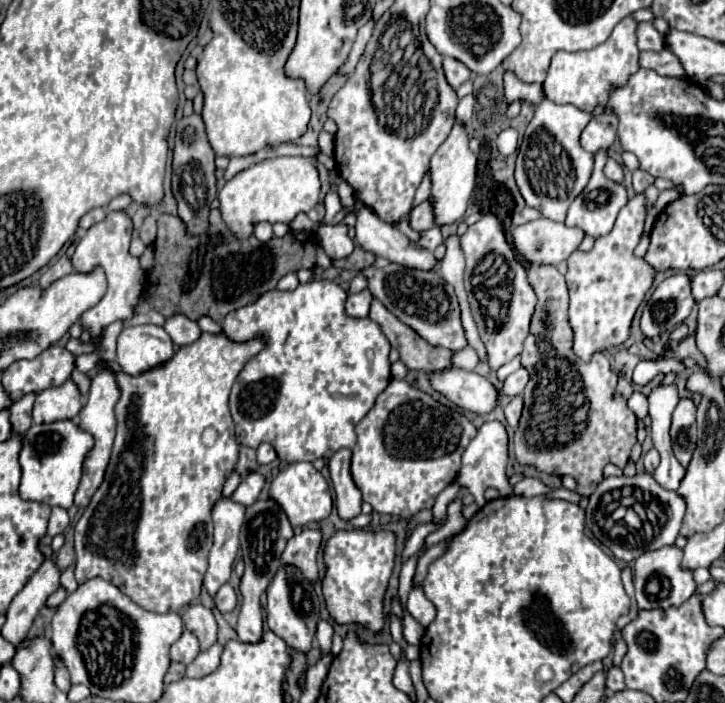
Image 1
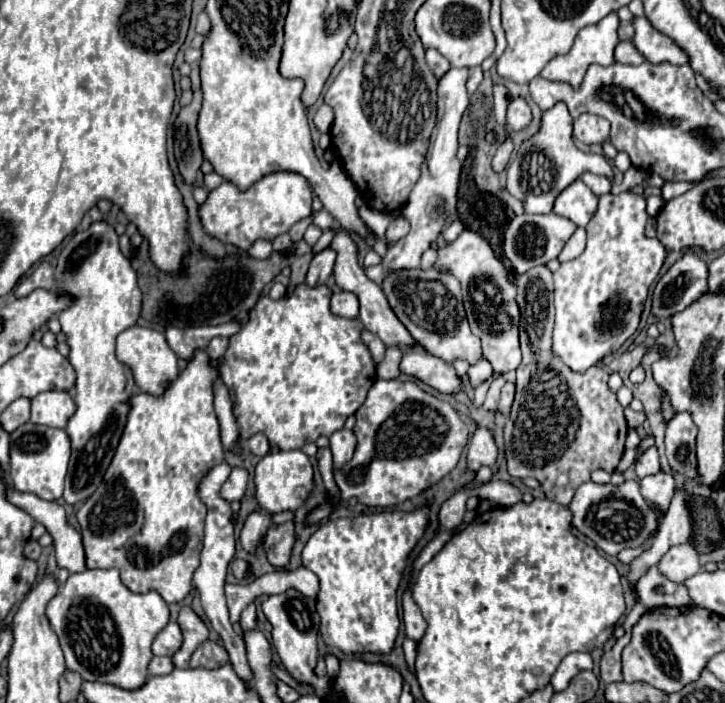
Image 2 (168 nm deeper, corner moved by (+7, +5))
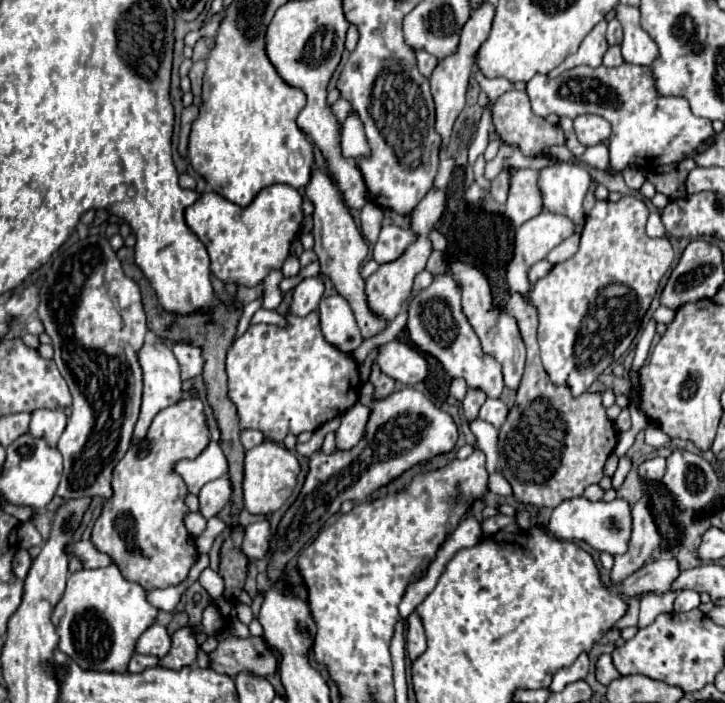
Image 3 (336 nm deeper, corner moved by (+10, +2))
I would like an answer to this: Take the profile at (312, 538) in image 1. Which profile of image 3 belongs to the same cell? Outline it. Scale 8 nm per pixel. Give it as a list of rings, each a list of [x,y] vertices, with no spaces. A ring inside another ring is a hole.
[[[260,520],[254,522],[250,526],[246,526],[246,534],[244,534],[244,542],[242,542],[242,552],[248,558],[254,560],[262,560],[268,554],[268,544],[270,544],[270,522],[268,520]]]

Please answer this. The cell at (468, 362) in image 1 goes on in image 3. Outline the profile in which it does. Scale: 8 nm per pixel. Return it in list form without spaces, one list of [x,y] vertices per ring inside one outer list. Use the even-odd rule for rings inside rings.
[[[454,378],[450,384],[450,396],[454,396],[456,400],[462,400],[466,394],[466,380],[464,378]]]

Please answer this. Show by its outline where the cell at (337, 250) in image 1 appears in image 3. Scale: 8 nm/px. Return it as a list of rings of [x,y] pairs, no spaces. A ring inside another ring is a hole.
[[[310,276],[304,278],[296,288],[294,288],[294,298],[292,298],[292,306],[290,312],[294,312],[296,316],[306,316],[312,310],[318,308],[318,302],[324,294],[324,282],[320,276]]]

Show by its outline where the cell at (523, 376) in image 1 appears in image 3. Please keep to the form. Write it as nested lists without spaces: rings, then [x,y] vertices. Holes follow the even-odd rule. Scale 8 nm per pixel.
[[[488,398],[482,404],[482,408],[480,408],[480,418],[486,420],[486,422],[490,422],[490,424],[494,424],[496,428],[502,426],[502,422],[506,420],[506,414],[508,414],[508,408],[506,408],[506,404],[502,400]]]

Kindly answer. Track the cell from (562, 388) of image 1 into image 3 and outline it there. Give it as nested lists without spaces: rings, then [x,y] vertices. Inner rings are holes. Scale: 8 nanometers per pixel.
[[[514,292],[506,310],[518,322],[528,358],[516,402],[500,428],[500,472],[512,484],[518,502],[538,508],[556,508],[568,498],[582,496],[586,486],[602,480],[604,464],[618,444],[618,432],[606,416],[602,392],[586,390],[580,396],[572,396],[570,388],[550,382],[538,356],[538,310],[532,304],[530,294],[524,296]]]

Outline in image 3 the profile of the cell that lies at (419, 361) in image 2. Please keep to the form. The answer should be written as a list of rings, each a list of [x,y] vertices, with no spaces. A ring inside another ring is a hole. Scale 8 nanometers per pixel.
[[[398,340],[384,344],[376,362],[384,374],[408,386],[424,382],[430,374],[426,358],[416,348],[410,348]]]

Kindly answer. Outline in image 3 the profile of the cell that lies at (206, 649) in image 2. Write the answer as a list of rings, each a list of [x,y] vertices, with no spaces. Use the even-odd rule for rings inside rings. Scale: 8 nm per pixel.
[[[230,636],[218,644],[214,652],[208,654],[210,668],[218,674],[236,676],[240,670],[250,670],[252,674],[266,676],[276,670],[278,662],[270,648],[264,646],[262,638],[236,638]]]

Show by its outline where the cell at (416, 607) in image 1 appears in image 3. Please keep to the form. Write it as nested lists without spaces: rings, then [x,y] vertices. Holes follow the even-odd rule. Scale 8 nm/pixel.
[[[416,612],[408,616],[408,632],[406,632],[406,652],[414,660],[426,650],[426,632],[422,620]]]

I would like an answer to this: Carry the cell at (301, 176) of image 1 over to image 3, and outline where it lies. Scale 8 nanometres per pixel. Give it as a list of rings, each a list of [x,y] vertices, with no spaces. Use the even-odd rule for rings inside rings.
[[[272,184],[264,190],[260,190],[258,196],[252,200],[252,204],[246,208],[242,208],[210,190],[186,210],[188,228],[200,238],[200,242],[208,250],[212,274],[224,282],[238,282],[244,286],[256,286],[258,282],[262,282],[266,278],[266,274],[270,270],[282,268],[282,262],[286,260],[288,250],[290,250],[290,242],[301,233],[303,219],[302,196],[296,188],[292,188],[288,184]]]

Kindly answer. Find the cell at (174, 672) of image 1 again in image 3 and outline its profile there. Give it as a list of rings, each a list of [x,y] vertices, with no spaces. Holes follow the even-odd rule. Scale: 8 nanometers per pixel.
[[[134,654],[130,660],[130,672],[144,672],[146,668],[156,668],[158,666],[158,658],[156,656],[142,656],[142,654]]]

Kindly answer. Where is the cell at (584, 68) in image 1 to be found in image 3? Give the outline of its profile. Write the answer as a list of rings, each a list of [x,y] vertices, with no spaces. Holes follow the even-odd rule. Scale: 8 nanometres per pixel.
[[[606,20],[598,22],[598,24],[592,28],[592,32],[582,40],[578,52],[570,54],[560,66],[554,68],[548,76],[550,76],[550,78],[560,76],[562,72],[572,70],[572,68],[582,66],[582,64],[592,66],[592,68],[602,66],[602,56],[604,56],[604,52],[608,50],[608,42],[606,42],[606,26],[608,26]]]

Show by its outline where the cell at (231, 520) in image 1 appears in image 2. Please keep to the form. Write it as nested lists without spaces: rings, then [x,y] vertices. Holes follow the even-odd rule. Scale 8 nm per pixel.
[[[221,461],[213,469],[209,469],[209,473],[201,479],[201,485],[199,485],[199,491],[197,491],[201,501],[207,505],[207,519],[205,519],[205,541],[203,541],[205,547],[203,547],[203,553],[201,553],[201,565],[197,567],[197,571],[193,575],[193,585],[197,587],[197,591],[201,595],[201,605],[203,605],[203,611],[207,615],[207,619],[211,621],[211,625],[219,633],[225,649],[229,651],[229,659],[231,659],[231,665],[233,665],[235,673],[245,683],[253,685],[253,671],[249,669],[249,663],[247,663],[245,641],[243,641],[241,635],[237,635],[233,631],[233,625],[229,621],[229,609],[227,609],[227,603],[225,603],[225,593],[223,593],[227,565],[229,565],[229,561],[233,559],[233,553],[235,553],[235,535],[233,535],[233,523],[231,523],[233,511],[231,511],[229,501],[221,499],[221,495],[219,495],[219,489],[225,483],[225,479],[229,477],[229,473],[231,473],[231,465]]]

